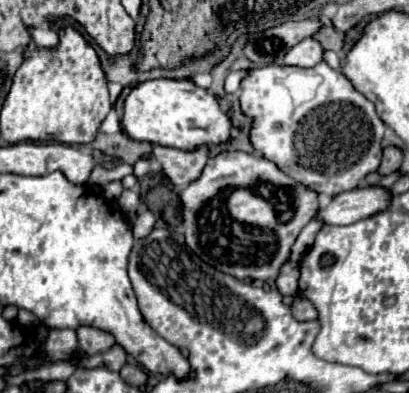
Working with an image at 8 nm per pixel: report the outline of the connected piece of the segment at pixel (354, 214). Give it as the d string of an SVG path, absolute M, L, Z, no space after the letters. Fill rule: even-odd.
M354 188L334 196L326 208L318 210L316 218L322 224L352 224L388 208L390 198L392 196L386 188Z

